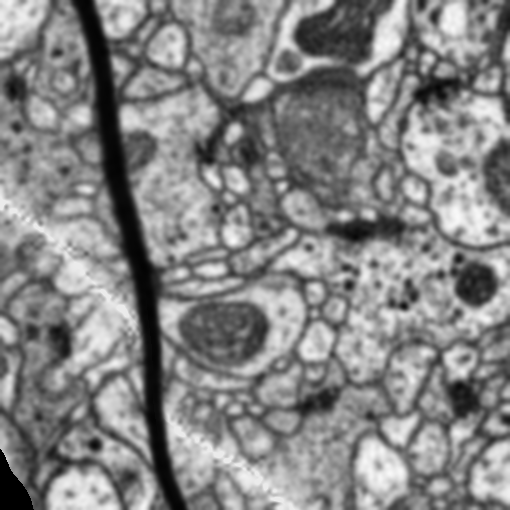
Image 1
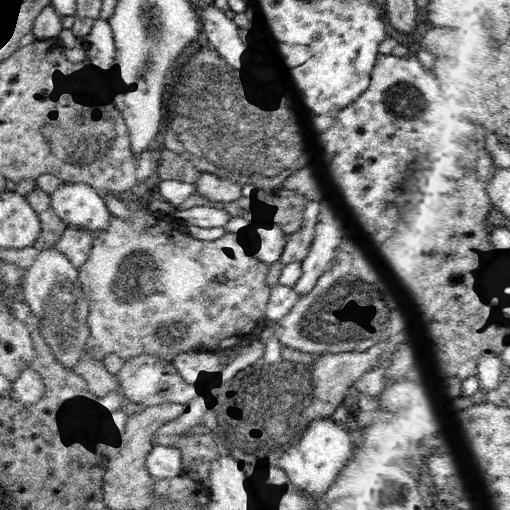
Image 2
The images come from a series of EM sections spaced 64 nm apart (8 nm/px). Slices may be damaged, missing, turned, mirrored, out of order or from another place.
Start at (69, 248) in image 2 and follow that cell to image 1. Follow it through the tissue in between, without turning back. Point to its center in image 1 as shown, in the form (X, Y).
(150, 83)

